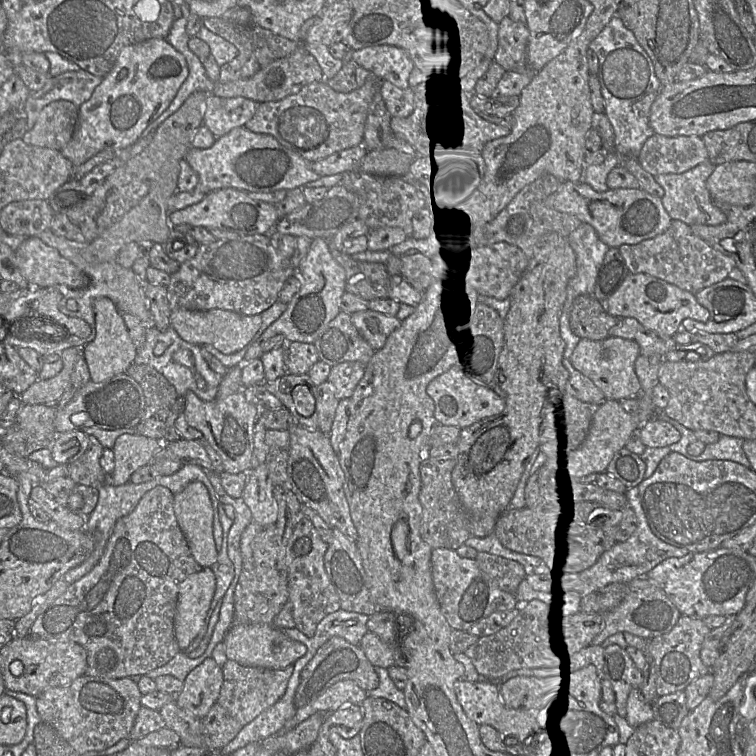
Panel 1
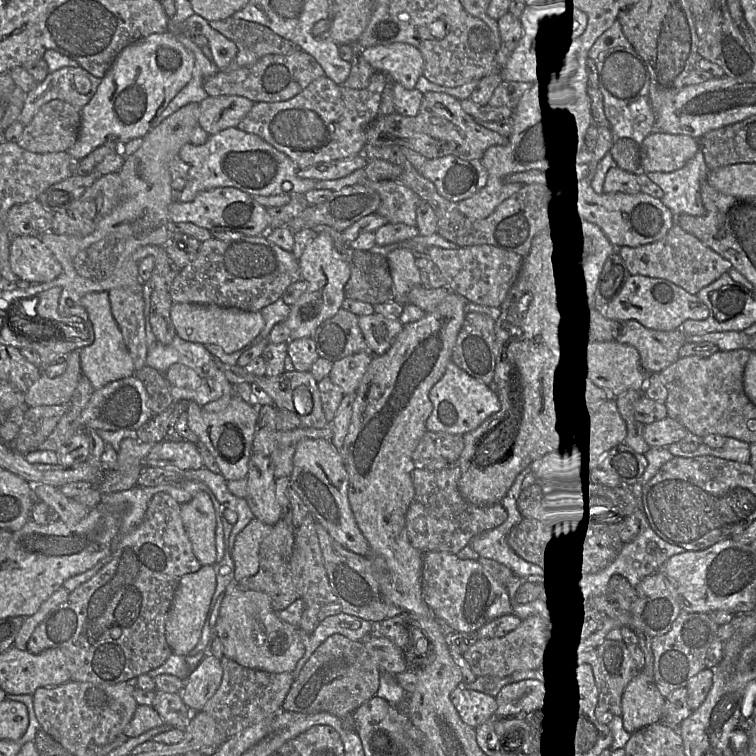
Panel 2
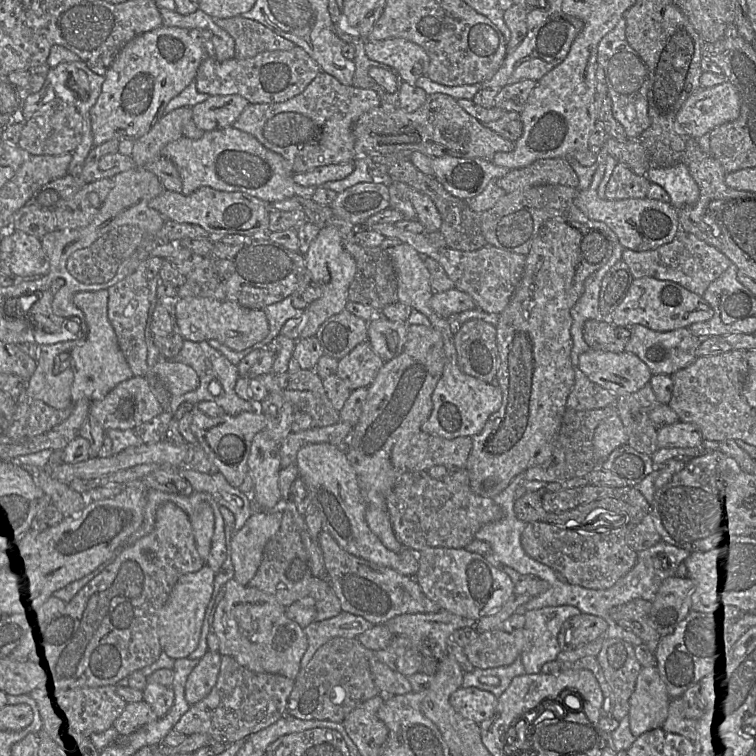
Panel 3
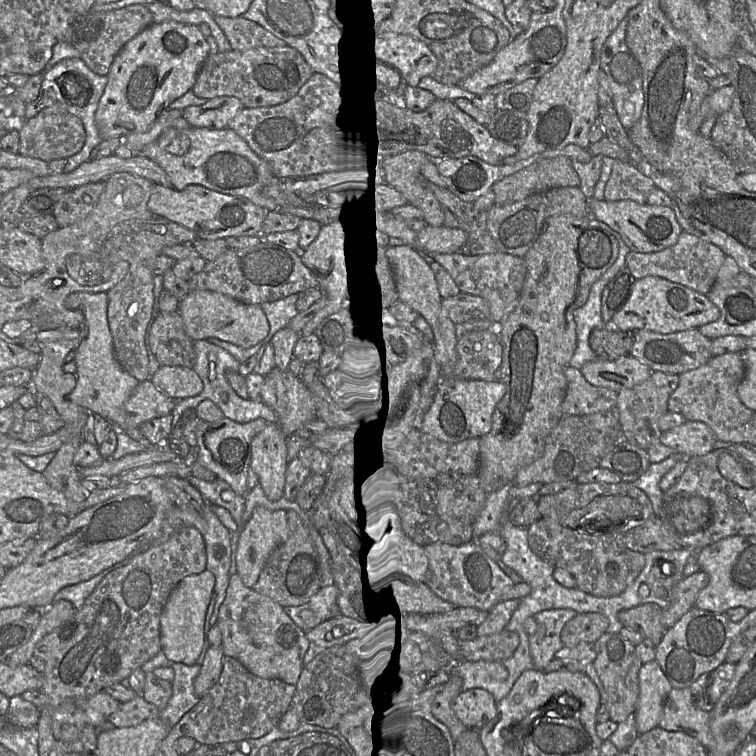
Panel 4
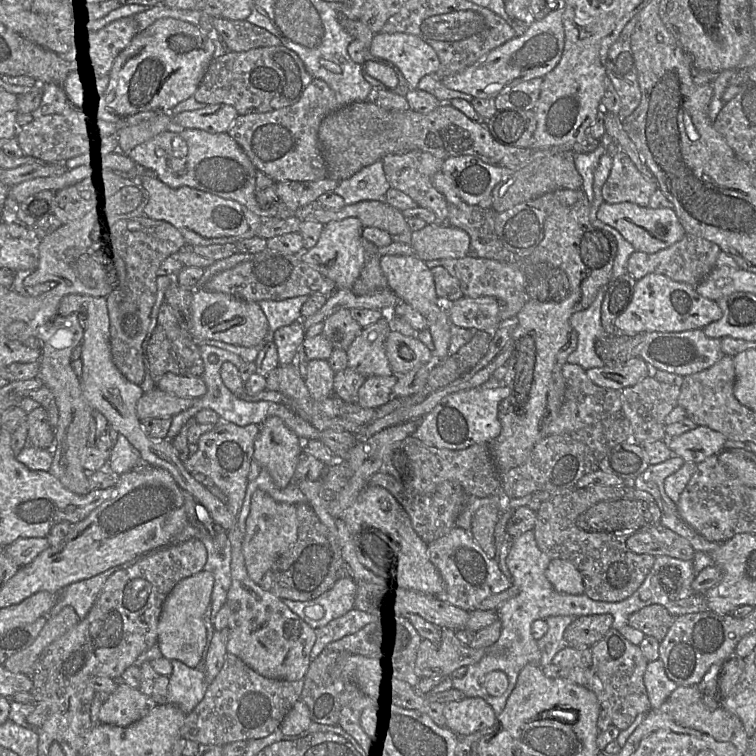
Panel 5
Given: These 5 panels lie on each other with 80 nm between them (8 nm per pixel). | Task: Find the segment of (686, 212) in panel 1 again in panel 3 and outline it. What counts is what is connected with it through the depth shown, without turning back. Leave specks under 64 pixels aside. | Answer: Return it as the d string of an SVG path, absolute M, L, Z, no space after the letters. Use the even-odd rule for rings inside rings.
M677 162L670 167L651 166L646 177L668 193L669 203L676 210L694 204L699 199L699 188L687 166L682 162Z

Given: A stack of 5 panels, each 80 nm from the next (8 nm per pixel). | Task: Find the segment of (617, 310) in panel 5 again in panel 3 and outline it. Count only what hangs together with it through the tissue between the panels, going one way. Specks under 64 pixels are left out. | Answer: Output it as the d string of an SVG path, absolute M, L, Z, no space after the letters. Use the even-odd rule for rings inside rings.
M622 260L607 272L601 283L599 297L602 319L608 321L609 314L622 301L633 280L630 269Z

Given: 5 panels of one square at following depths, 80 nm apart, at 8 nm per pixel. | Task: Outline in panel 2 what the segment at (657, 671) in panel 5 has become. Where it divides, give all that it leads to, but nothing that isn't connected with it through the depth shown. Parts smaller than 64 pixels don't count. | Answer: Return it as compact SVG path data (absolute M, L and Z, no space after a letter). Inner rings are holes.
M641 671L625 690L622 699L624 728L630 733L661 721L665 698L657 689L654 676Z

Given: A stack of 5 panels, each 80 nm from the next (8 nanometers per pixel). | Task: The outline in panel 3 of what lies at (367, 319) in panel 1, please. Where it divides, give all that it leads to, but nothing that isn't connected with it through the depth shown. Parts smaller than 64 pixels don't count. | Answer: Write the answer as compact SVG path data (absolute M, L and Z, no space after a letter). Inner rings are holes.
M381 316L367 324L368 341L384 362L402 352L407 339L406 322L394 322Z

